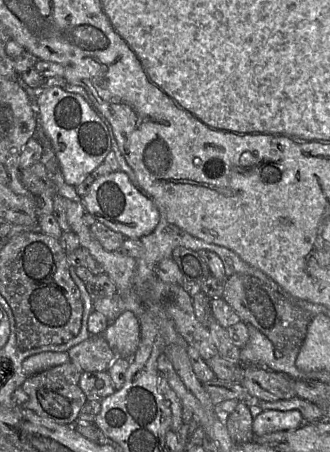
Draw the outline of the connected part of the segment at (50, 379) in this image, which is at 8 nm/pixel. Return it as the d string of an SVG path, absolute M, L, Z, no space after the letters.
M68 361L28 376L21 385L27 399L20 406L60 424L75 424L82 407L87 401L85 393L79 386L82 372L72 361Z

